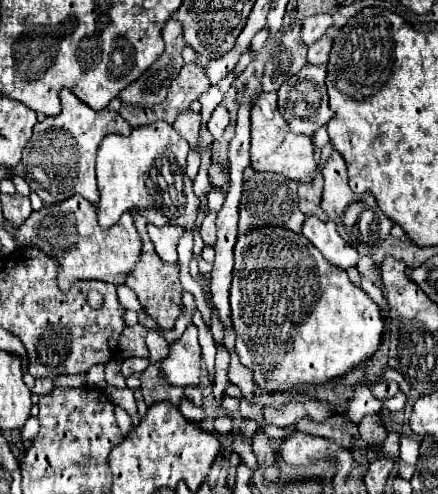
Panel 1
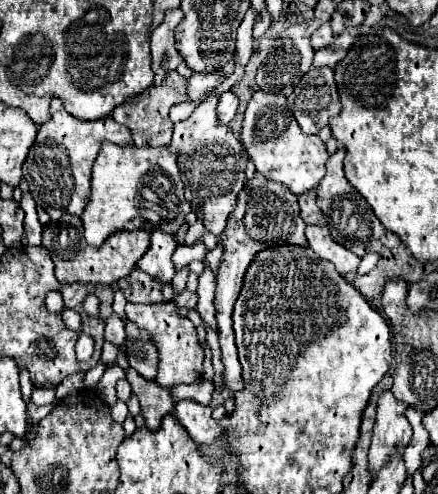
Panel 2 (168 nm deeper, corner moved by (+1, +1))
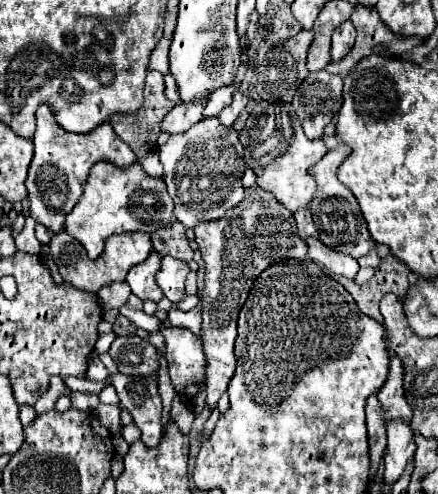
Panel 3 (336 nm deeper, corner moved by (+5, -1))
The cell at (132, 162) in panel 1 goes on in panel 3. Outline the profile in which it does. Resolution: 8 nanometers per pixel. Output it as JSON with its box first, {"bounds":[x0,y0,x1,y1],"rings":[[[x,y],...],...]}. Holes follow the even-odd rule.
{"bounds":[65,162,173,260],"rings":[[[97,162],[83,186],[83,196],[77,206],[65,218],[65,232],[83,244],[91,260],[99,258],[103,244],[113,234],[123,232],[147,232],[151,234],[157,226],[169,226],[173,222],[173,200],[167,194],[167,186],[161,178],[147,176],[139,164],[129,170],[117,170],[109,162]]]}

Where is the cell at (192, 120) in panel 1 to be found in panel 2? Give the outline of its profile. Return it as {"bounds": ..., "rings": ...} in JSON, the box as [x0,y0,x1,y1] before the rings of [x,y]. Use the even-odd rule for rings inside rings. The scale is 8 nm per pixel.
{"bounds":[171,96,247,234],"rings":[[[217,96],[205,98],[193,114],[175,124],[173,130],[173,140],[171,148],[179,150],[185,158],[179,160],[181,168],[181,180],[185,186],[185,198],[191,202],[197,202],[203,206],[203,224],[209,232],[215,234],[215,230],[223,232],[225,230],[225,220],[229,212],[235,208],[235,198],[245,188],[247,178],[245,178],[245,158],[243,158],[243,146],[241,142],[233,136],[229,126],[219,126],[217,124]]]}

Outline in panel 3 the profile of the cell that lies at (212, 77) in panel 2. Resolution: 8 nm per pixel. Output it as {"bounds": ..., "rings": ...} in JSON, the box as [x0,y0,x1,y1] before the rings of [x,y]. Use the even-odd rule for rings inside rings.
{"bounds":[161,102,207,134],"rings":[[[201,102],[201,106],[181,106],[177,104],[161,122],[161,132],[167,134],[183,134],[191,126],[195,126],[201,120],[203,106],[207,102]]]}

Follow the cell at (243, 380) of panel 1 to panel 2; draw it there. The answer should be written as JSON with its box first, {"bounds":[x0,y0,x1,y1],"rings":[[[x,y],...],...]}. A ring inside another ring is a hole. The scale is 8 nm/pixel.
{"bounds":[215,174,307,392],"rings":[[[255,174],[247,182],[247,186],[239,192],[235,210],[229,214],[227,228],[221,236],[221,242],[225,246],[221,268],[217,274],[217,290],[215,290],[215,310],[217,310],[217,322],[219,322],[219,344],[221,344],[221,360],[225,364],[225,386],[231,392],[239,392],[243,388],[243,376],[241,376],[241,364],[237,358],[237,346],[235,346],[235,334],[231,328],[231,312],[233,304],[237,300],[237,294],[241,290],[241,280],[245,276],[245,268],[251,264],[257,250],[263,250],[271,244],[289,242],[297,246],[307,246],[305,238],[305,222],[299,214],[297,196],[289,192],[283,184],[277,184],[273,180],[265,180],[265,176]]]}

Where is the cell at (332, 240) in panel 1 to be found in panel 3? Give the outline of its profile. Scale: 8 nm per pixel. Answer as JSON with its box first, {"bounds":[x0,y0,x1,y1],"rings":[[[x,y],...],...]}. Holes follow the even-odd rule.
{"bounds":[307,238,359,280],"rings":[[[309,238],[307,246],[309,246],[309,258],[317,266],[321,266],[327,274],[337,274],[337,276],[345,276],[345,278],[353,280],[355,274],[359,272],[359,264],[355,258],[323,246],[317,238]]]}

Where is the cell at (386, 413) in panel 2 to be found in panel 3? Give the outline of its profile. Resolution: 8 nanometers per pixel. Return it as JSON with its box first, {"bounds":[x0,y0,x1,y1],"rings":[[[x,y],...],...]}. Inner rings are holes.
{"bounds":[377,356,413,422],"rings":[[[391,356],[391,366],[389,366],[389,378],[385,386],[379,390],[377,398],[383,406],[383,414],[389,420],[401,418],[405,422],[411,420],[413,410],[405,400],[405,390],[403,390],[403,360],[399,356]]]}

